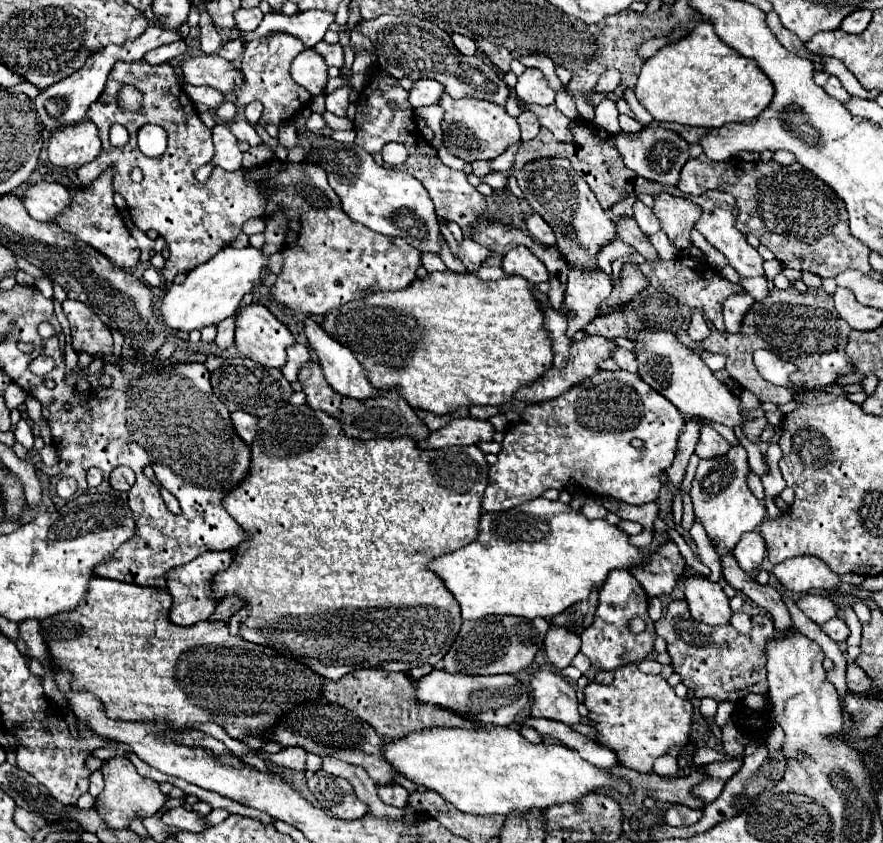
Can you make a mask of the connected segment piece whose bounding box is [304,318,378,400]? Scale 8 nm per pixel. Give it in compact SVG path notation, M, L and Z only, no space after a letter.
M306 318L304 326L306 338L320 360L324 376L338 394L356 400L368 400L378 396L378 390L366 378L364 366L346 346L332 340L312 318Z

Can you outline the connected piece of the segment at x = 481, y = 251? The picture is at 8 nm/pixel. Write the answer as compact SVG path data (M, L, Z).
M464 238L464 242L462 242L460 248L458 248L458 254L460 254L460 260L464 262L464 266L466 266L470 272L474 272L474 270L478 270L478 266L482 266L482 262L484 262L486 258L490 258L492 252L490 252L488 248L484 248L484 246L476 244L474 240Z

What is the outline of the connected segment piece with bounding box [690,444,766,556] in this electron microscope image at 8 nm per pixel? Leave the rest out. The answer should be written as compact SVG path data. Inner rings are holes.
M738 444L732 446L730 452L722 458L700 460L696 476L692 480L690 496L694 504L694 516L702 522L718 556L726 556L734 542L738 542L742 534L756 530L766 516L764 504L758 498L754 498L750 488L746 486L746 474L748 474L746 450L742 444Z

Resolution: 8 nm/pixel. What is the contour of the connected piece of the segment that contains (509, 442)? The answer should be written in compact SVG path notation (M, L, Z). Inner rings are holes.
M600 370L586 382L572 386L566 394L524 408L520 420L504 434L498 462L488 470L488 486L482 498L482 510L510 510L522 502L538 498L548 488L562 490L570 482L590 488L598 496L610 496L632 506L654 502L660 492L660 474L670 468L676 456L678 434L682 428L684 418L678 408L650 388L638 374L630 374L626 370ZM632 440L642 440L644 446L634 448Z

